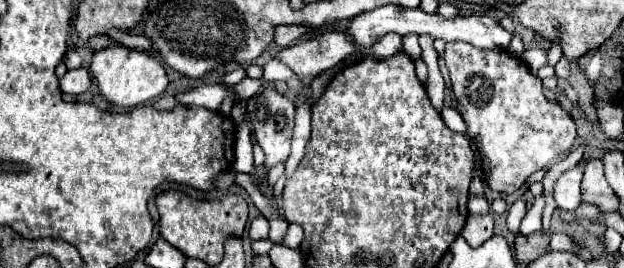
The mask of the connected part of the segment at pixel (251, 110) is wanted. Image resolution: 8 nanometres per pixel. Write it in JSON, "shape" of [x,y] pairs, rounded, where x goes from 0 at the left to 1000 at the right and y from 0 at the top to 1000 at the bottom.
{"shape":[[[421,317],[412,354],[405,354],[396,377],[396,422],[412,511],[415,549],[425,563],[425,623],[434,631],[447,601],[460,601],[463,549],[466,549],[466,489],[470,489],[470,437],[473,437],[473,392],[450,347],[444,347],[434,317]]]}

